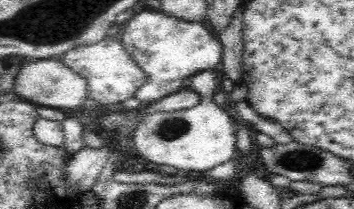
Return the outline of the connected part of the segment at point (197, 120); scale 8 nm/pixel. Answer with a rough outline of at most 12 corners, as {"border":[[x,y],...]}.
{"border":[[207,96],[147,114],[132,139],[155,164],[204,172],[235,158],[237,127]]}

